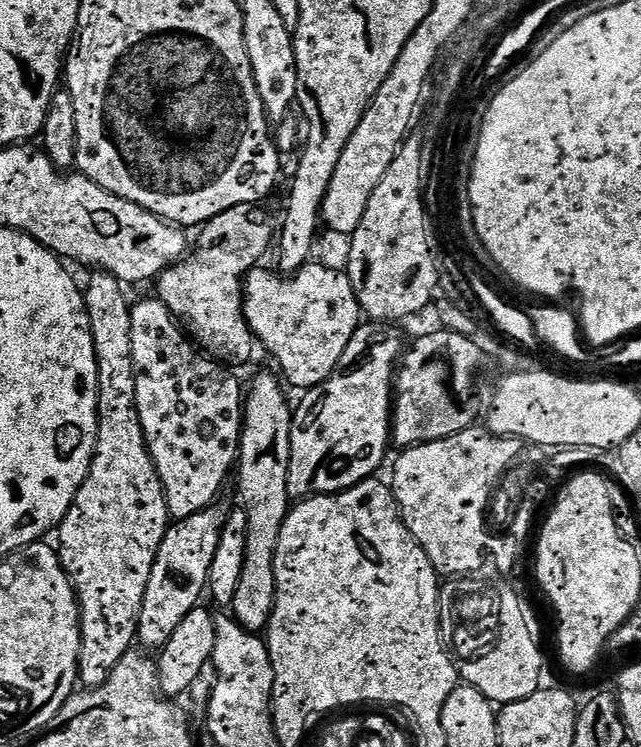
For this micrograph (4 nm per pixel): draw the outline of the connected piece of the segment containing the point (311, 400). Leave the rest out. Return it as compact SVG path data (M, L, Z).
M364 322L350 338L338 366L329 380L303 393L300 405L295 405L290 430L290 470L288 494L299 502L310 496L327 496L345 492L364 480L375 477L384 464L384 455L392 439L392 409L394 381L406 340L400 337L399 327L388 322Z

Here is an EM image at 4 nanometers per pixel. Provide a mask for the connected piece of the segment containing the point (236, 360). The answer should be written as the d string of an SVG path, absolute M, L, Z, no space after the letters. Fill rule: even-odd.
M260 204L234 206L199 229L200 241L184 259L155 281L158 299L186 325L189 337L225 366L244 364L252 356L254 337L244 316L244 281L274 244L272 216Z

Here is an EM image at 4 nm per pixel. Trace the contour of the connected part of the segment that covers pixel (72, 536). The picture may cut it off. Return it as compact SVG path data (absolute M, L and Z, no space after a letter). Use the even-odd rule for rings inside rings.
M99 270L92 272L90 286L84 291L84 305L90 318L90 330L94 338L94 354L98 362L98 382L100 383L100 393L98 394L98 434L96 435L96 452L92 456L92 465L88 471L88 477L82 482L66 518L61 522L58 535L60 535L60 544L58 551L62 566L68 571L68 577L72 580L72 587L76 589L76 598L80 602L80 675L78 677L81 685L89 689L98 687L102 682L106 682L108 673L122 657L133 647L134 641L138 636L138 625L140 622L140 611L142 602L146 594L146 582L150 582L150 570L154 566L154 558L158 554L158 546L162 546L162 538L168 533L170 517L168 515L168 503L164 497L164 487L156 473L156 467L152 461L152 456L146 446L146 438L142 430L142 422L138 418L136 409L136 375L134 374L134 358L132 357L132 335L130 334L130 314L132 313L132 304L130 300L124 297L126 292L125 285L115 280L108 272Z

